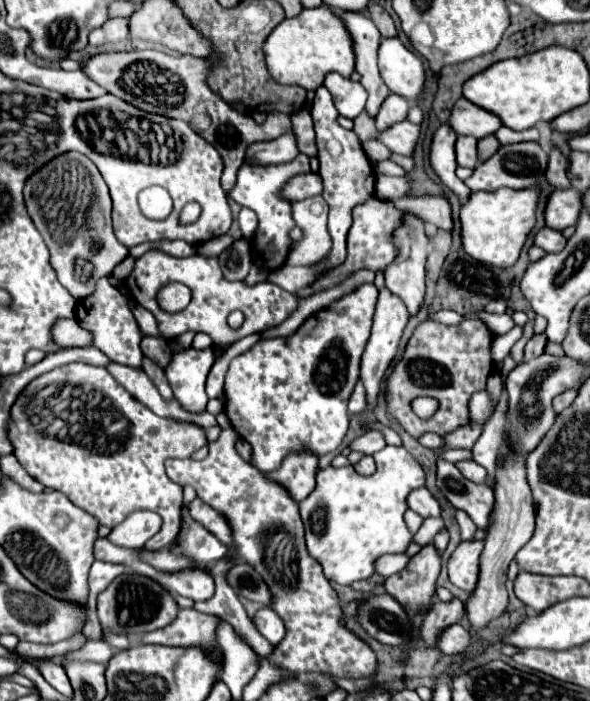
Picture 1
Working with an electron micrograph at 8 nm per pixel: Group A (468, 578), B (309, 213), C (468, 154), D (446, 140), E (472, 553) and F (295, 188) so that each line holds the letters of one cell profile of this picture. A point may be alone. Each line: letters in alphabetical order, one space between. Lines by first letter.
A E
B
C
D
F

